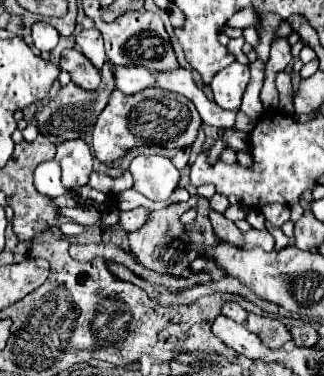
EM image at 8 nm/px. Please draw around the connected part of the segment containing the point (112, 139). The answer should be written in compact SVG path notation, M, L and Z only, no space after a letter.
M148 88L138 94L124 94L114 90L110 102L98 116L92 130L92 150L100 162L110 164L124 156L128 148L134 146L166 146L166 148L188 148L196 140L198 128L202 126L202 118L194 104L180 94L166 92L162 88Z

